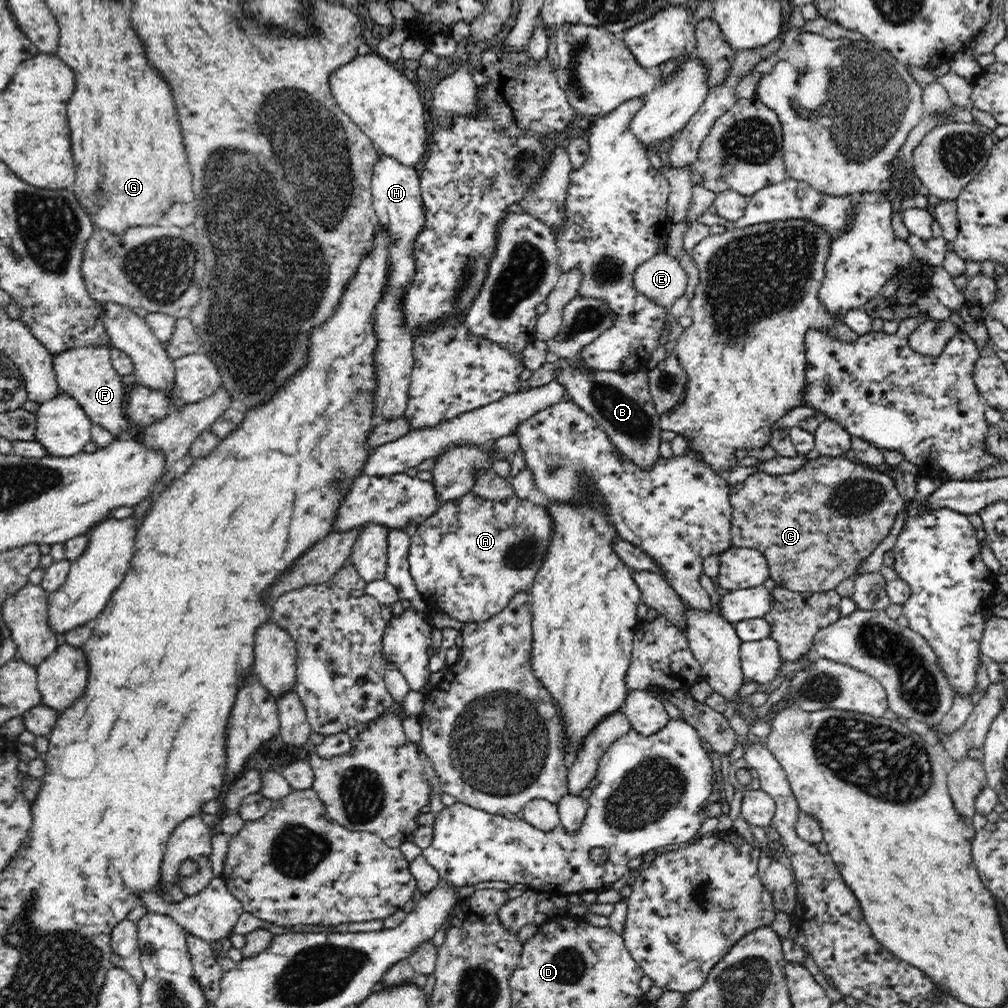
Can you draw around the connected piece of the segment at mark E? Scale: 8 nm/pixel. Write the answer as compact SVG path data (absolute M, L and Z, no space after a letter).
M664 252L642 262L632 276L632 287L655 306L664 308L683 296L687 282L688 275L680 263Z

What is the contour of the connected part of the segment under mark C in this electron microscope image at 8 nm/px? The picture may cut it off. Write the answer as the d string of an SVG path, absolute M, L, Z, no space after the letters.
M823 456L809 460L798 470L790 472L790 474L771 475L764 472L756 472L749 475L743 482L731 486L730 502L732 505L732 524L731 524L731 545L738 548L750 547L756 549L764 555L766 563L768 563L769 578L774 580L777 586L782 586L789 591L827 591L835 590L839 582L844 579L855 578L856 570L859 564L870 554L876 550L876 547L890 534L890 530L894 526L897 516L905 510L904 497L894 485L894 481L890 474L880 473L870 469L866 464L862 464L857 460L850 460L843 457Z

